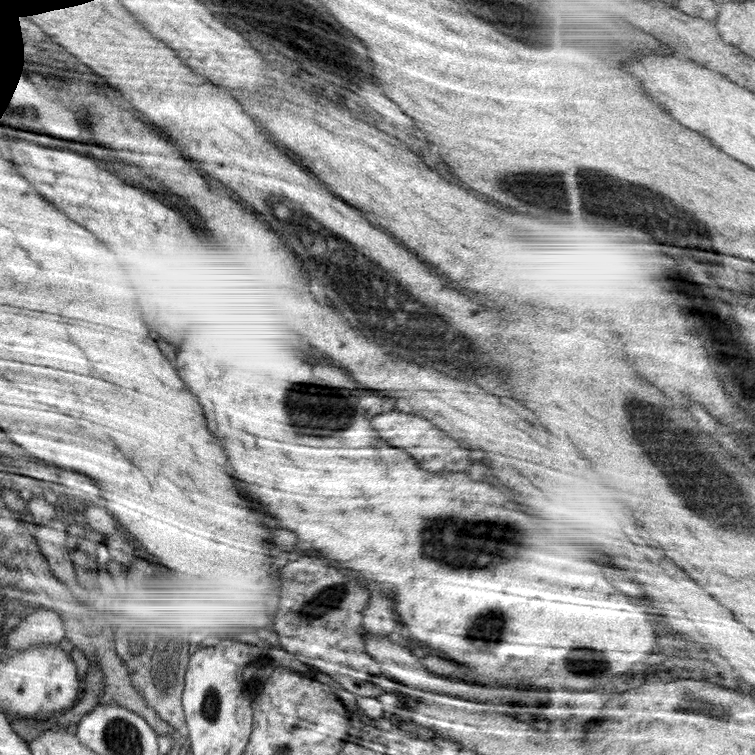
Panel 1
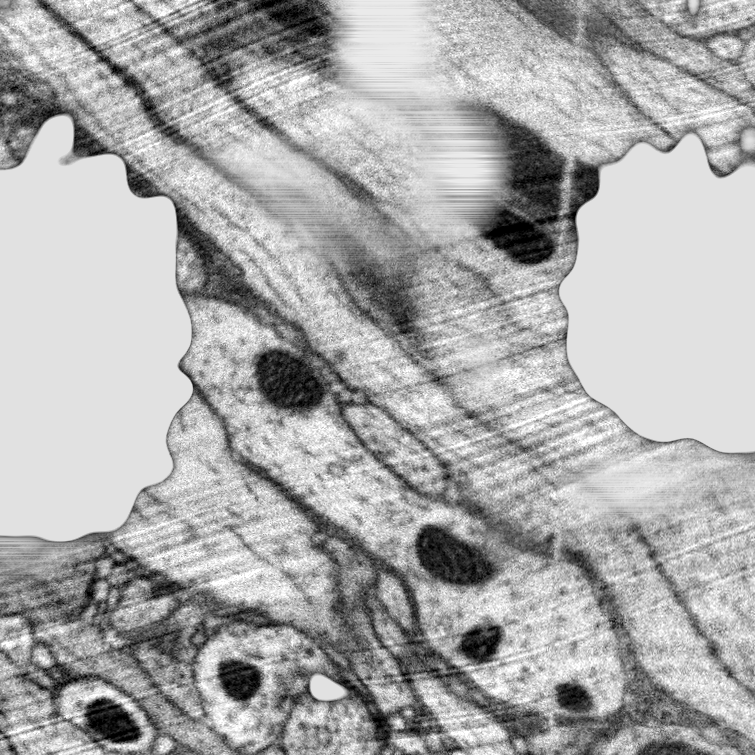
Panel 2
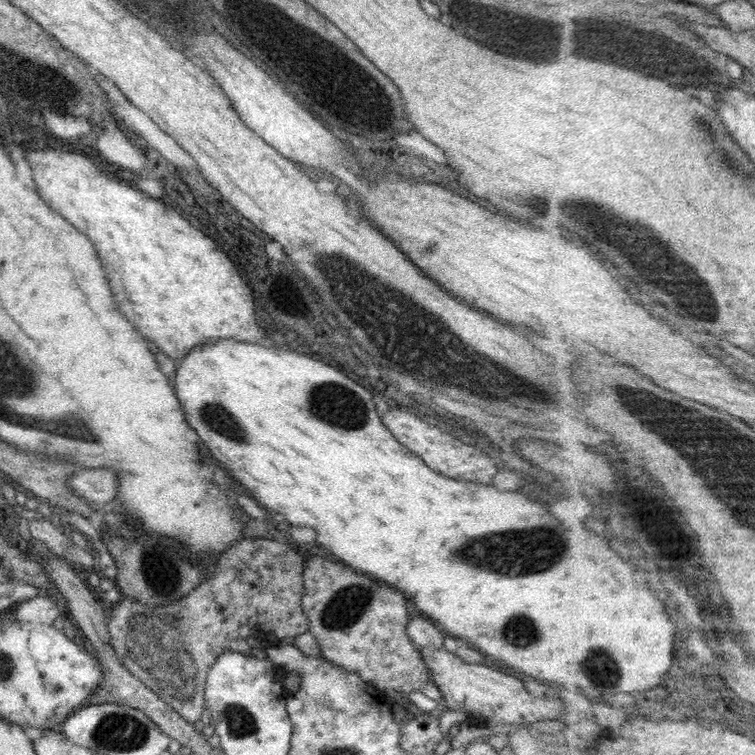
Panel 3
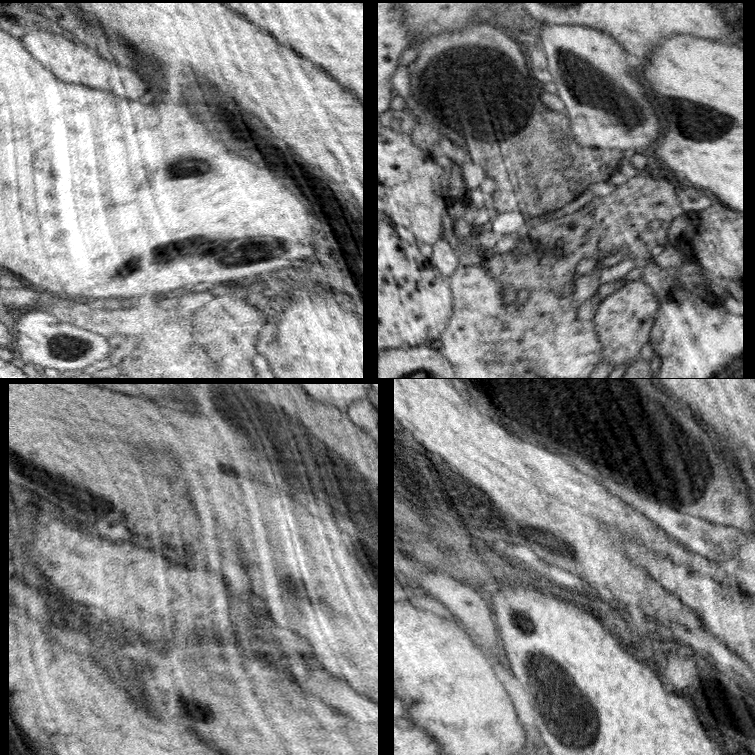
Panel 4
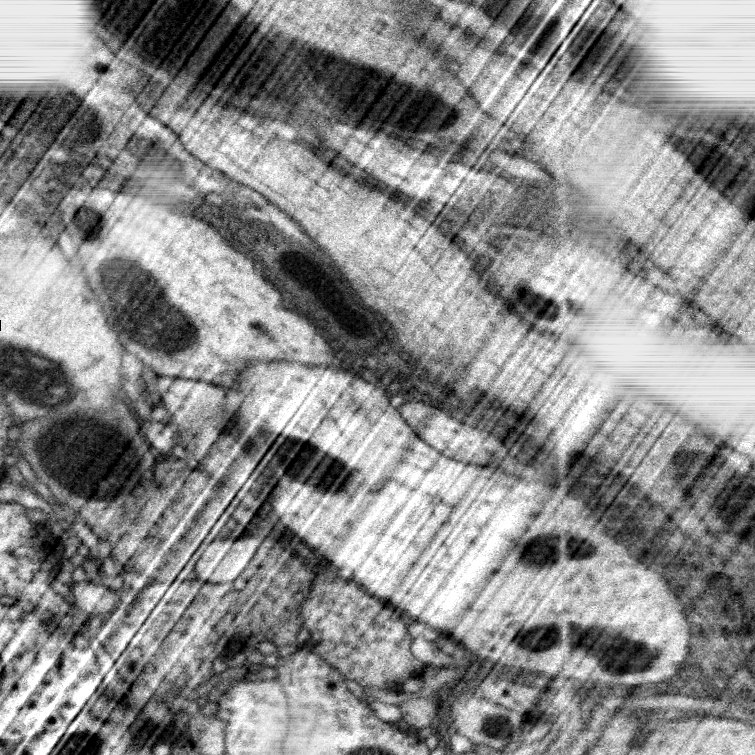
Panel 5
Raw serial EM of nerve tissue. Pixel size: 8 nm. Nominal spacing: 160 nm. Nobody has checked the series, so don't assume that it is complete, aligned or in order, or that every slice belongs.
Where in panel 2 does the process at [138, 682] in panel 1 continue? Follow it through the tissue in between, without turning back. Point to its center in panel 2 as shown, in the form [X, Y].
[165, 650]

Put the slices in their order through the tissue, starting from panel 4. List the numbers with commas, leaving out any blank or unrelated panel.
4, 5, 3, 1, 2

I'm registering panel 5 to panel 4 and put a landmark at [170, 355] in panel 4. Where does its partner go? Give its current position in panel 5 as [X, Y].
[569, 747]

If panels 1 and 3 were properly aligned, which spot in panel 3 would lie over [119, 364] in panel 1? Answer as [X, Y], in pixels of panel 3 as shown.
[104, 362]

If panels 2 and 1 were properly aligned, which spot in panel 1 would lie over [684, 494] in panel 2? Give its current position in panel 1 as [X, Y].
[674, 503]

